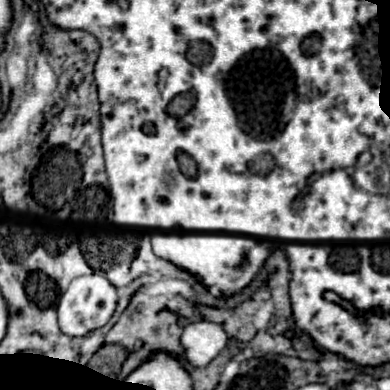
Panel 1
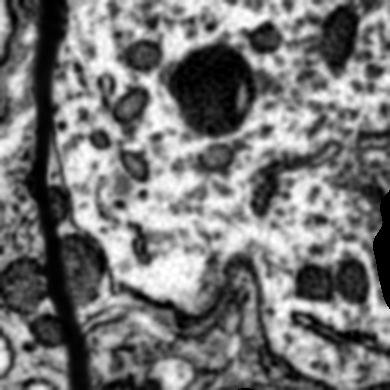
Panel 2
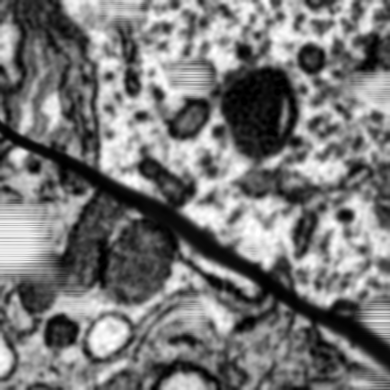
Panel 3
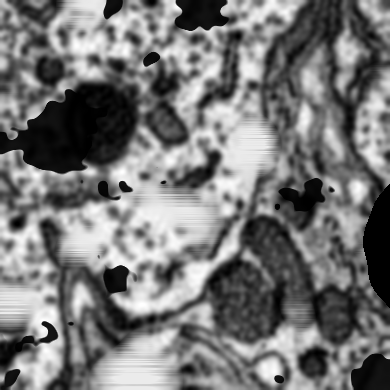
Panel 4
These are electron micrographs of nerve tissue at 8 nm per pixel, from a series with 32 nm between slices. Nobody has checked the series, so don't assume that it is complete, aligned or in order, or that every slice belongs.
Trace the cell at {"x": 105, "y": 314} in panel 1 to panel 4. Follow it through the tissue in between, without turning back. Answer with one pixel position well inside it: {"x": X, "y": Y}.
{"x": 269, "y": 372}

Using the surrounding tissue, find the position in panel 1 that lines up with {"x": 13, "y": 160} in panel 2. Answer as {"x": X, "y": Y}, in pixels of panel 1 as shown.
{"x": 21, "y": 157}

